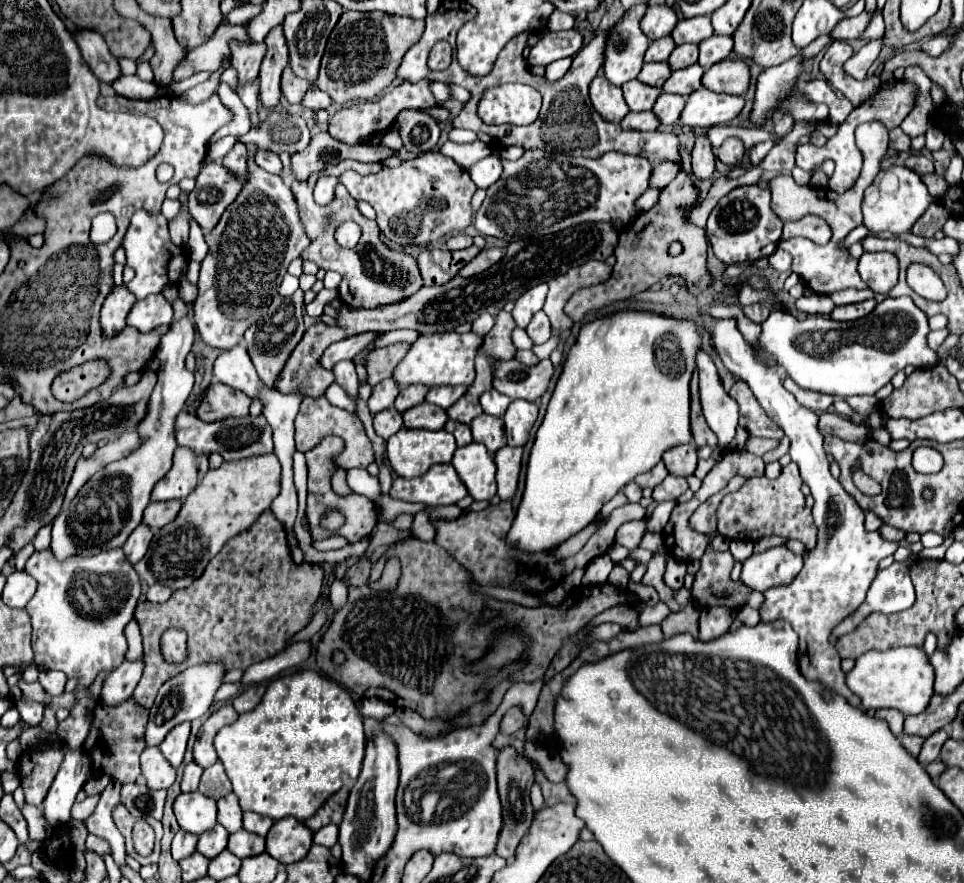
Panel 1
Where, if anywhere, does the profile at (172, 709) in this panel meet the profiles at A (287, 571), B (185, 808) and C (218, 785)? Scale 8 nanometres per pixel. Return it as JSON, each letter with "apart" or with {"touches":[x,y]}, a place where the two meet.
{"A":{"touches":[163,684]},"B":"apart","C":"apart"}

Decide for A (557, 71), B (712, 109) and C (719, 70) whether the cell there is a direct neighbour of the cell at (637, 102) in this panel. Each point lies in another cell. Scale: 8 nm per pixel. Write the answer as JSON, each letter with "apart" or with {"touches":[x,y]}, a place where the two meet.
{"A":"apart","B":"apart","C":"apart"}

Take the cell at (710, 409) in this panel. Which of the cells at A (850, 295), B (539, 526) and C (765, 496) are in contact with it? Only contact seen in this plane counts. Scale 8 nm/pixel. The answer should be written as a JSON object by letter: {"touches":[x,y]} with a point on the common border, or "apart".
{"A":"apart","B":{"touches":[696,359]},"C":"apart"}

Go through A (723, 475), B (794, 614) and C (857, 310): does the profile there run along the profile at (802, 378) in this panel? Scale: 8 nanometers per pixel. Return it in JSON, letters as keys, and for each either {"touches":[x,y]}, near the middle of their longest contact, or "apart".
{"A":"apart","B":{"touches":[764,362]},"C":{"touches":[852,320]}}

